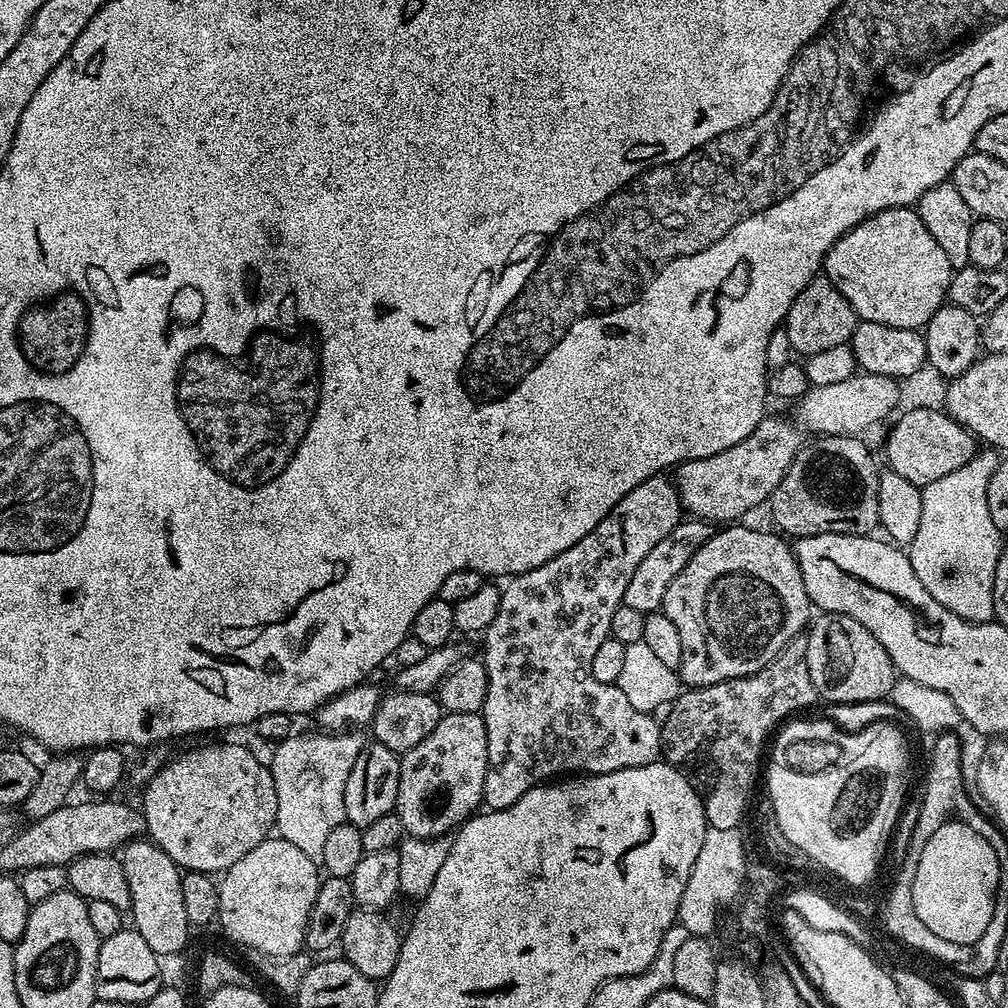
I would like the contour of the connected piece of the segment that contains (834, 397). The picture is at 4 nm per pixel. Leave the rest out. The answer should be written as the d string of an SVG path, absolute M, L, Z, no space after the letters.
M867 374L851 376L846 378L846 382L837 382L835 386L809 387L806 395L795 405L796 416L794 415L794 420L805 433L816 432L812 434L819 434L820 436L854 436L864 434L867 428L874 427L879 420L886 419L888 415L891 417L897 411L899 390L900 385L897 381L885 376L869 376Z

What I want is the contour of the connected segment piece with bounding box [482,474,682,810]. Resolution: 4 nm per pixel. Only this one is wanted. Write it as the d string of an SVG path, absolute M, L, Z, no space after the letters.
M661 474L646 478L646 482L634 486L634 490L630 490L630 494L626 494L626 498L622 498L622 502L618 502L618 506L614 506L614 510L610 510L610 514L606 514L606 518L602 518L602 522L598 522L598 526L594 526L594 530L590 530L590 534L586 534L586 538L574 542L574 546L570 546L570 550L562 550L562 554L550 558L550 562L529 572L524 572L521 576L513 576L505 583L508 585L503 585L498 602L498 614L494 614L494 622L490 622L488 629L482 633L482 640L484 640L482 659L486 666L486 678L488 679L486 702L482 709L482 715L486 722L486 754L488 755L488 769L486 770L482 801L485 809L514 806L514 802L518 802L518 798L522 798L522 794L526 794L537 784L563 777L565 774L597 776L614 770L626 770L654 764L661 759L660 730L662 725L651 717L650 712L636 710L618 684L598 682L598 678L594 678L592 673L592 663L594 662L594 650L598 650L598 646L602 646L602 642L609 640L612 635L610 621L614 619L614 610L618 610L618 606L624 603L626 586L630 586L630 578L634 578L634 570L638 570L638 562L642 562L642 558L646 558L646 554L650 554L650 550L654 550L654 546L658 546L658 542L662 542L662 538L666 538L666 534L670 534L670 530L674 526L678 526L682 519L680 495L675 483L669 477L667 480L666 477L667 475Z

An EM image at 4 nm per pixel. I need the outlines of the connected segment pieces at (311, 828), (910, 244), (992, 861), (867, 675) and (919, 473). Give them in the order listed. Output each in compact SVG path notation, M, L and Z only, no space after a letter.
M356 730L333 731L320 734L322 736L293 734L273 747L276 749L272 752L270 767L278 794L275 831L279 839L298 846L306 858L320 860L328 816L339 817L344 811L346 778L350 778L350 770L366 746L366 740L359 734Z
M915 207L887 208L870 218L866 218L858 226L854 226L842 238L830 246L824 256L823 275L838 289L842 298L850 302L860 320L882 322L882 326L898 326L899 328L923 329L928 319L935 314L948 300L948 287L952 281L954 269L950 266L950 258L934 242L930 230L916 213Z
M952 824L952 828L940 828L925 839L912 897L914 910L930 934L948 936L948 940L976 940L988 924L988 912L992 912L992 888L996 888L996 856L976 832Z
M825 612L811 621L806 635L806 666L810 669L810 682L814 682L814 690L821 701L830 704L853 704L867 700L883 700L892 691L898 679L896 667L892 665L890 654L882 650L882 642L862 626L862 622L854 622L854 618L843 616L837 612Z
M941 409L901 411L895 420L896 425L889 430L888 441L884 444L884 456L888 459L887 467L906 478L907 482L916 484L921 490L930 482L938 482L938 478L966 466L966 462L970 462L970 458L974 458L977 454L978 441L976 437L967 428L963 428L954 417L948 415L947 411Z

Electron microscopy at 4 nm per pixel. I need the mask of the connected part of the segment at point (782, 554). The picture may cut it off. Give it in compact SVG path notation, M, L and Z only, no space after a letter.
M736 522L731 526L721 527L724 528L721 532L720 529L713 531L711 538L696 551L694 558L690 558L690 562L686 562L686 566L682 566L682 574L678 574L678 578L674 578L674 582L670 582L670 587L666 589L662 610L670 618L670 622L674 622L675 628L678 629L678 638L682 638L682 662L678 669L678 675L680 684L688 688L705 688L711 684L726 682L734 678L746 678L750 674L762 670L810 624L810 615L808 616L810 601L806 594L806 586L802 582L802 570L796 561L793 545L783 535L777 534L775 531L772 531L773 533L759 532L756 528L743 528L742 525L743 523Z

